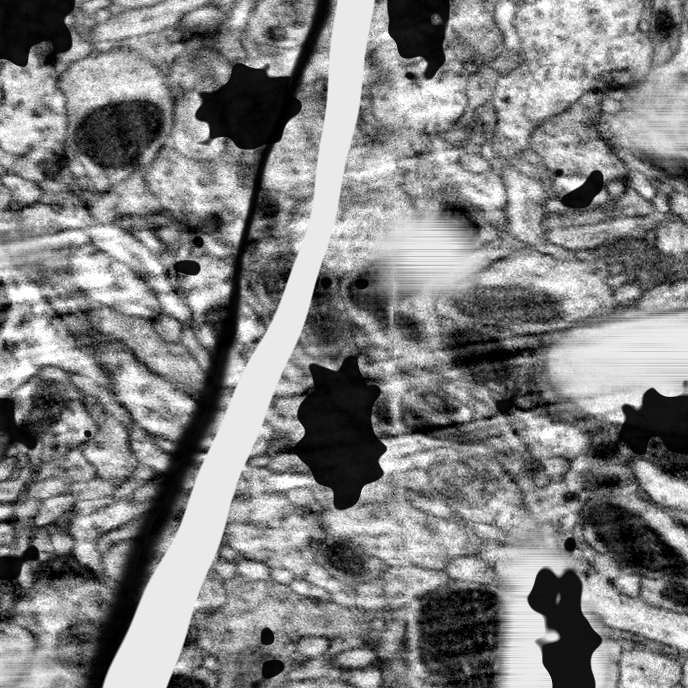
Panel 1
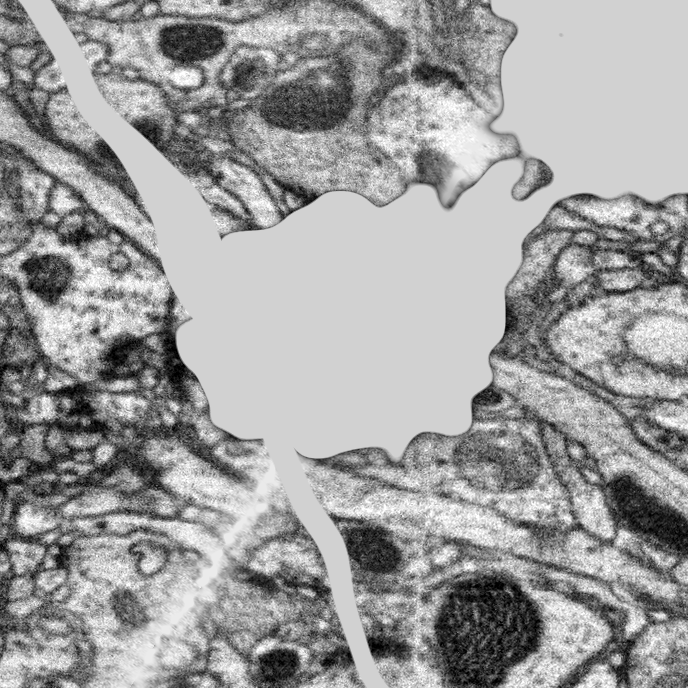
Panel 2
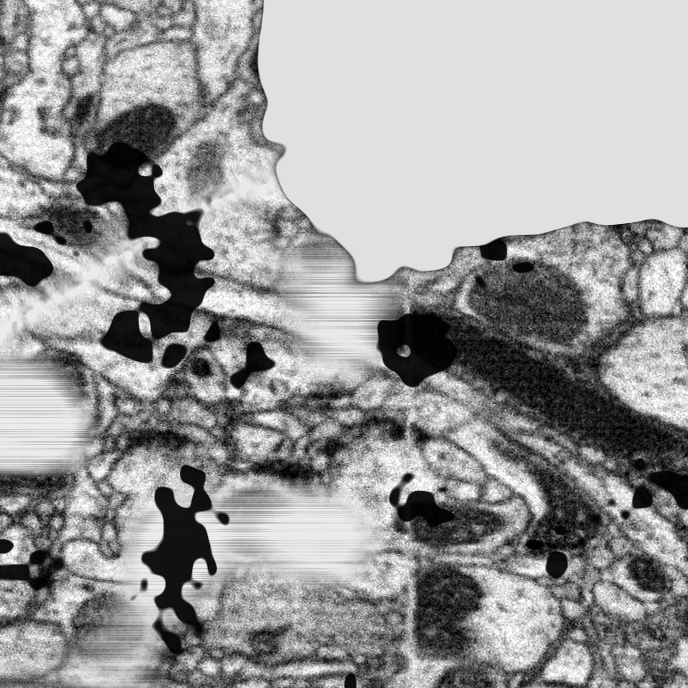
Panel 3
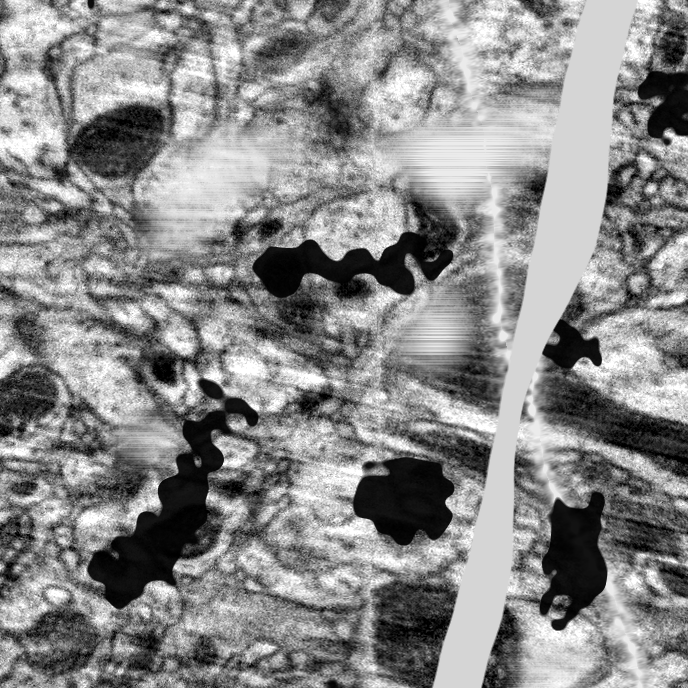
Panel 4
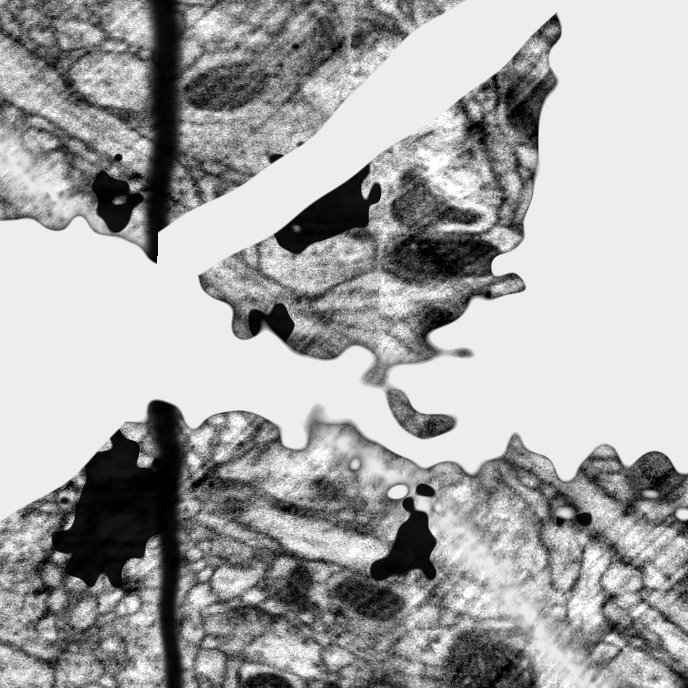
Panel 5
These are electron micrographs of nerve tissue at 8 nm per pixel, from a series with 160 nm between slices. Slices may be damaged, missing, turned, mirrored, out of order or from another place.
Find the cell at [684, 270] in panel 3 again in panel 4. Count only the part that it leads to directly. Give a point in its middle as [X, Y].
[671, 266]

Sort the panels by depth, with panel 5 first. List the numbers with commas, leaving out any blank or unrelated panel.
5, 2, 1, 4, 3

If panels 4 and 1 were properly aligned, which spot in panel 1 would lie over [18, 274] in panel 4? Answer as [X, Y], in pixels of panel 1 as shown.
[11, 262]

